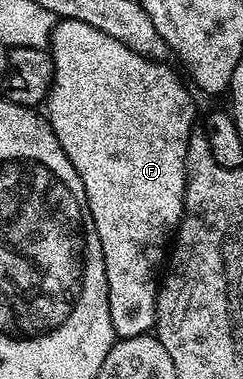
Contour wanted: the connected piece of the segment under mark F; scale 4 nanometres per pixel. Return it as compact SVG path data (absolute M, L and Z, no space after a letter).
M68 18L61 19L55 25L53 34L50 35L48 49L50 59L54 62L54 79L44 103L44 114L49 121L52 132L56 132L56 140L60 140L60 148L64 148L64 156L68 156L68 160L72 160L72 168L76 168L76 176L80 176L80 184L84 184L84 196L88 200L88 208L92 212L92 220L96 224L96 232L100 236L100 248L104 252L104 272L108 276L108 304L112 312L112 328L118 338L149 334L154 330L160 271L168 258L168 243L171 241L172 231L182 221L182 213L184 212L186 157L188 156L190 135L196 130L196 126L194 126L194 98L186 91L187 83L185 81L182 83L166 67L166 64L137 54L128 44L124 44L116 36L102 32L100 28L94 28L92 24L84 24L80 20Z

